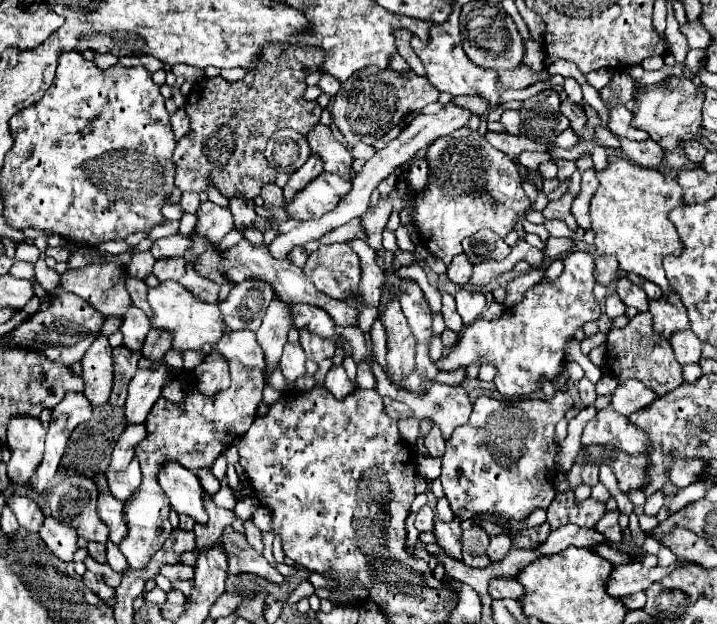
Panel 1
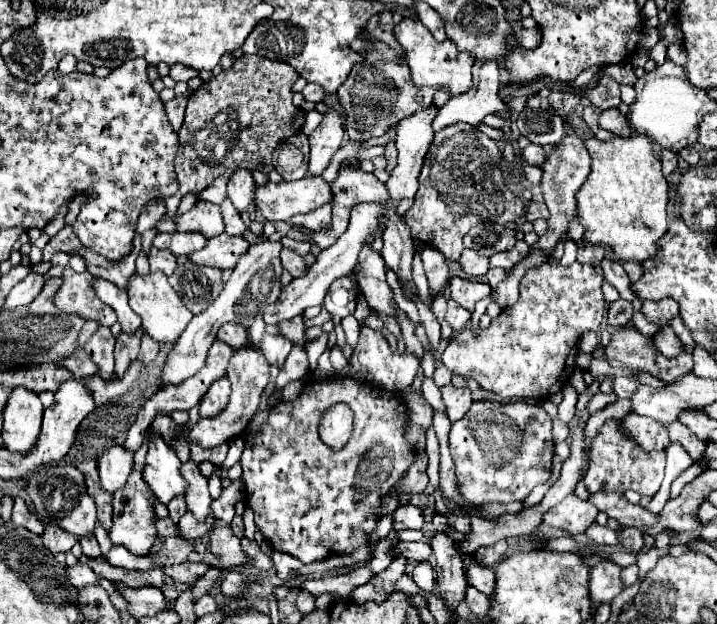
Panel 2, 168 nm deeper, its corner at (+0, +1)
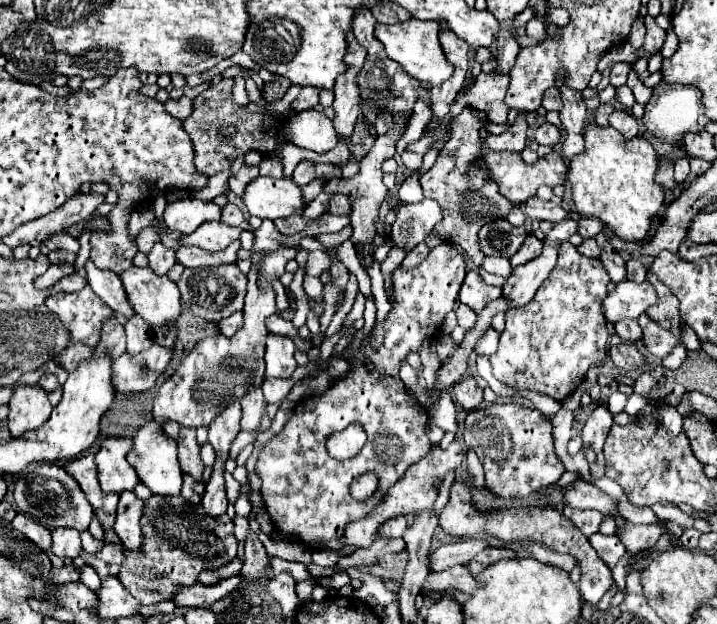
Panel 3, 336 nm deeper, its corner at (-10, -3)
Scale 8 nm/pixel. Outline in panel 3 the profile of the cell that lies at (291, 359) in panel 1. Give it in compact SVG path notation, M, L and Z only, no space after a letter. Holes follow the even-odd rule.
M267 336L267 350L265 350L265 364L267 364L267 378L289 378L297 368L293 358L295 344L287 336Z

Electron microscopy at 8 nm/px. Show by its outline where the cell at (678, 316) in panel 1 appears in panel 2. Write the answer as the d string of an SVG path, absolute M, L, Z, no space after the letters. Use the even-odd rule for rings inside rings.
M663 298L663 300L657 300L657 302L645 300L641 312L645 314L645 318L651 324L657 324L657 326L663 328L663 326L669 324L669 320L679 316L679 304L673 298Z

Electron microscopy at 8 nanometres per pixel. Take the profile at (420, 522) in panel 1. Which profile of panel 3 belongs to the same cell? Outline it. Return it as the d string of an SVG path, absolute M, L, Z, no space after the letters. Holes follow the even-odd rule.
M397 516L397 518L391 518L389 522L383 522L377 530L379 532L377 536L381 536L381 538L401 538L405 528L407 528L405 516Z

